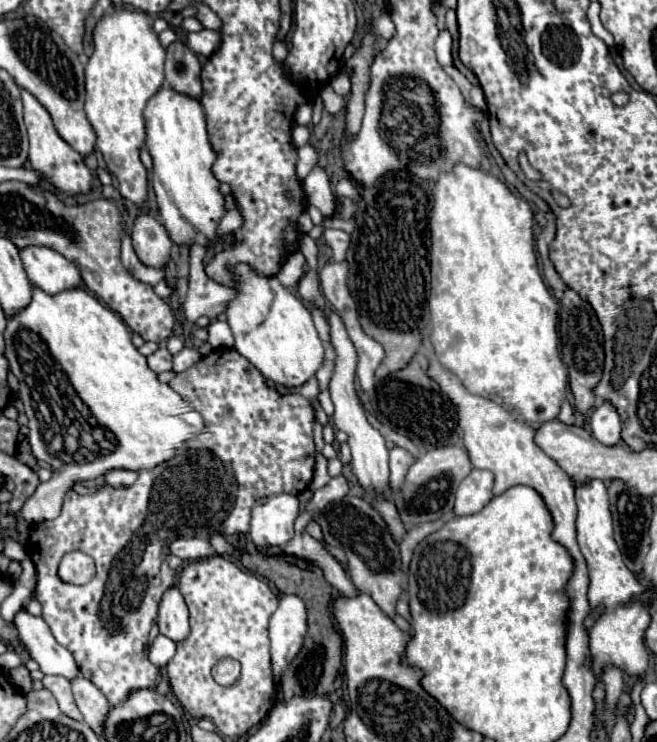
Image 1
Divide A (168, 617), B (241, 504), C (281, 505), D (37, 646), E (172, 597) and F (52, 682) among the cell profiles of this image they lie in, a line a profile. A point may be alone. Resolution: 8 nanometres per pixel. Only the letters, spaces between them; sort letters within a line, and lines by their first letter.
A E
B
C
D
F

